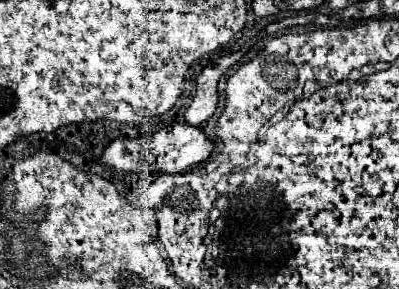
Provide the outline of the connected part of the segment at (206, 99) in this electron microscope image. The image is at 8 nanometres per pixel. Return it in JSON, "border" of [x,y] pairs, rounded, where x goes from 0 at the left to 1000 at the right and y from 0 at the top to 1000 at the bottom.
{"border":[[[604,170],[594,183],[549,197],[544,211],[524,218],[504,260],[494,266],[494,308],[489,308],[489,336],[479,349],[479,363],[464,384],[464,426],[484,433],[484,439],[504,439],[534,391],[544,370],[544,280],[549,266],[579,232],[589,225],[619,170]]]}

